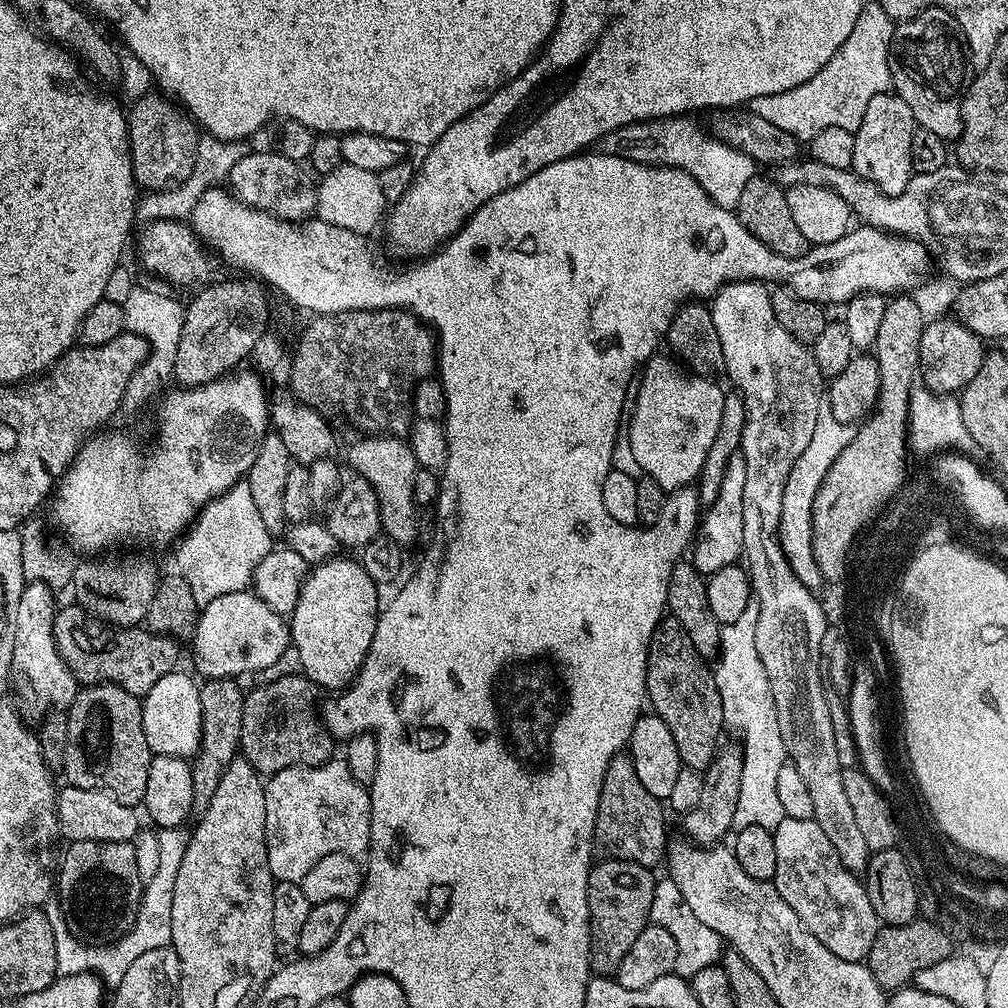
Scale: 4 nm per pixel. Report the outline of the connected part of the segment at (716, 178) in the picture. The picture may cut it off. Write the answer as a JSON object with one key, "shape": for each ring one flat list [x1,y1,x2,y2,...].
{"shape":[[668,118,668,149,662,152,662,159,665,165,681,168,693,176,715,204,729,210,735,209,750,175,750,157,745,152,732,148,719,135,712,133,711,136,706,129,699,128,692,118]]}

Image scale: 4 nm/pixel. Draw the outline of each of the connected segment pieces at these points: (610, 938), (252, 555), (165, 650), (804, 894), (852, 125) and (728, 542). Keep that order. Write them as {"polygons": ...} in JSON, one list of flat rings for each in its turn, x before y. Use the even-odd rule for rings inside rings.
{"polygons":[[[604,858,604,861,593,863,588,874,588,926,590,929,590,947,588,963,591,971,597,976,611,977,618,970,622,958,626,958,626,950,634,946,638,934,650,923,654,905,658,900,658,880,653,869,644,868,633,860]],[[247,479,237,481,227,491,208,501,187,529,183,540,184,545,176,552,176,560,200,606,214,602,214,598,222,598,222,594,245,591,251,585,258,562,262,562,274,544,266,526,262,526]],[[69,602,68,605,61,607,54,618,54,630,52,637,58,646,58,654,66,662,66,666,74,674,74,678,81,685,91,686,93,684,117,684,118,687,126,689,130,694,145,697,151,687,160,678,165,677,171,672,177,671,180,660,181,646,173,637,160,635,157,632,149,631,144,626,133,626,122,628,110,624,101,623,100,640,96,637,97,621,89,616,79,604]],[[815,820,781,821,774,828,774,846,778,850,774,883,778,892,831,954,851,962,863,961,875,940,878,919,861,877,842,866,838,850,834,850,830,838,826,838]],[[869,2,862,14,858,14,858,22,854,22,850,36,842,46,838,46,834,56,826,66,822,66,822,70,818,70,818,74,785,92,754,98,750,102,750,110,797,138,811,138,832,126,855,133,862,122,862,114,866,114,870,98,892,88,888,58,892,50,893,27,894,21,886,10,882,10,879,2]],[[733,454,728,460,728,465,724,468,724,477,720,480,720,489,716,492,716,497,712,500,712,505,707,505,696,529,694,543,690,548,690,560,695,564,699,572,711,574,722,570,722,566,730,566,741,559,744,543,742,542,742,486,746,486,746,462,743,456]]]}

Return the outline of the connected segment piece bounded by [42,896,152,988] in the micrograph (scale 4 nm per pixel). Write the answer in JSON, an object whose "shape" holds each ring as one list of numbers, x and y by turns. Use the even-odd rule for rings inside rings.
{"shape":[[48,897,42,906,42,911,54,931,55,962,59,975,75,976,78,973,91,972,97,974,101,981,104,981,109,987,115,988,120,984,123,975,129,970,135,958,152,950,152,928,148,928,148,924,144,924,144,905,141,903,131,930,121,935,119,939,105,945,86,944,73,935,66,926,65,911,57,897]]}

